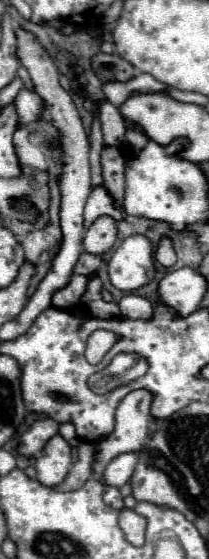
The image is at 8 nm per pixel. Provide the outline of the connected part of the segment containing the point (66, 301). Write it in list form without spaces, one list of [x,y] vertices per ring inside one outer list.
[[[75,274],[71,278],[71,282],[53,296],[53,306],[55,308],[73,308],[75,304],[79,304],[79,300],[87,288],[87,282],[89,282],[89,276]]]

